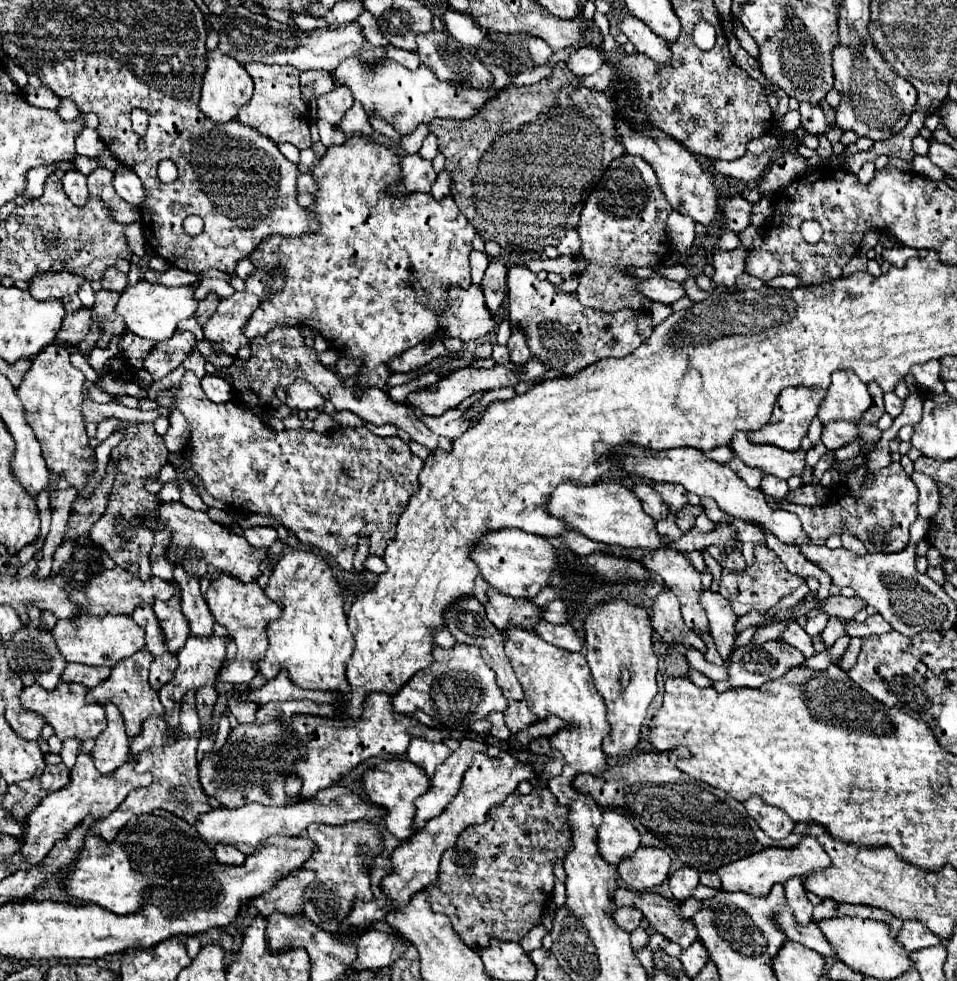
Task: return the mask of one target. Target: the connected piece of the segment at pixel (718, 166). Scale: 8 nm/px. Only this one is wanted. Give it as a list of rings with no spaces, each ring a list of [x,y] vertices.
[[[770,151],[764,153],[764,155],[760,155],[760,157],[746,153],[742,159],[716,161],[716,163],[714,163],[714,169],[716,169],[720,175],[726,175],[726,177],[730,177],[730,179],[750,183],[750,181],[756,181],[756,179],[766,171],[766,167],[770,165],[770,161],[772,161],[772,153],[770,153]]]

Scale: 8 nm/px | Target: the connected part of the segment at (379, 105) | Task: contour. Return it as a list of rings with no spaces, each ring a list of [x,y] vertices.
[[[358,55],[342,61],[334,71],[330,71],[332,83],[346,83],[350,87],[356,101],[364,105],[368,115],[382,117],[390,121],[402,135],[412,133],[420,123],[430,123],[436,117],[442,119],[468,119],[474,115],[490,97],[496,95],[496,89],[470,89],[470,87],[454,87],[450,83],[438,81],[436,75],[420,65],[416,71],[394,63],[392,59],[384,59],[382,63],[370,65],[360,61]]]

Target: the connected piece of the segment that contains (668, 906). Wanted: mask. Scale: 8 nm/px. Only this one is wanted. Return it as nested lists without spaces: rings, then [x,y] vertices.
[[[618,887],[614,901],[618,907],[640,909],[654,929],[658,929],[670,941],[678,943],[682,949],[698,939],[694,923],[680,917],[680,903],[674,899],[666,899],[652,891],[632,891]]]

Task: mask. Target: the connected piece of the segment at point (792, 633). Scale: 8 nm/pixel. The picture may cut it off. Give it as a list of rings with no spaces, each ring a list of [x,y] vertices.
[[[798,623],[788,625],[788,629],[782,633],[780,639],[782,639],[784,643],[800,649],[800,651],[804,653],[804,657],[812,657],[812,655],[816,653],[814,647],[812,647],[812,637],[810,637]]]

